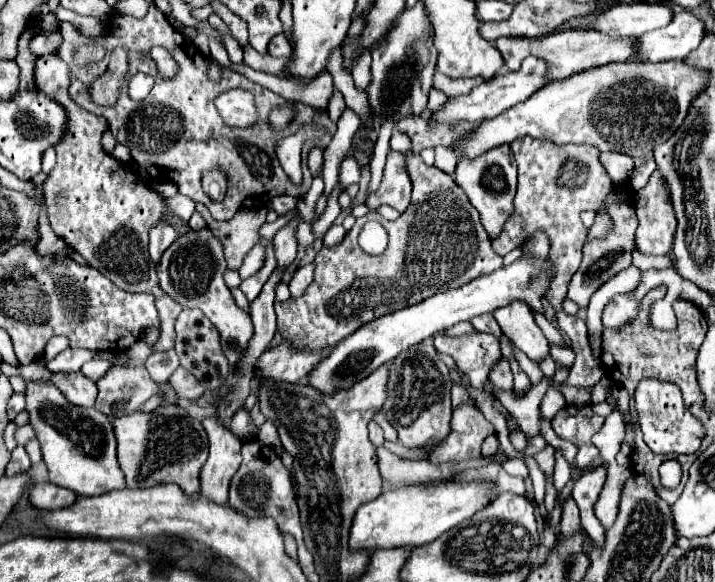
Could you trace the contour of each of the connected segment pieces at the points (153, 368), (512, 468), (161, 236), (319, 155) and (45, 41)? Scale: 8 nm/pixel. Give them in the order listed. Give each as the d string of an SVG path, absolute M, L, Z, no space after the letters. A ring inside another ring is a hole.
M175 350L153 353L145 362L151 379L157 384L167 382L167 378L177 370L177 366L179 366L179 360L177 360Z
M519 458L507 460L507 462L503 464L503 468L505 468L509 474L521 476L521 478L527 478L527 476L529 476L529 468L527 468L527 464L525 464L523 460L519 460Z
M157 224L151 232L149 232L149 254L151 260L157 264L163 256L163 252L173 244L175 240L175 230L169 224Z
M318 147L313 148L308 155L308 166L312 177L316 177L323 169L323 150Z
M58 31L49 34L37 34L30 42L31 51L37 56L41 57L43 55L52 53L62 43L62 37Z

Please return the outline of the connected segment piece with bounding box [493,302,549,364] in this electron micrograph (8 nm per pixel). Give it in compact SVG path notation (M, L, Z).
M509 304L505 308L497 308L493 312L497 324L509 336L519 350L523 350L531 362L541 364L549 352L547 338L543 336L541 328L533 320L533 310L525 308L525 304Z

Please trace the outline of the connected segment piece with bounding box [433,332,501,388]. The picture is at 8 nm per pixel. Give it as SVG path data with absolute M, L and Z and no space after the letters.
M481 332L457 338L437 334L433 338L433 344L437 350L443 350L445 354L453 356L459 370L463 370L471 380L471 386L477 388L483 386L483 382L489 378L491 366L501 356L499 340L493 338L491 334L481 334Z

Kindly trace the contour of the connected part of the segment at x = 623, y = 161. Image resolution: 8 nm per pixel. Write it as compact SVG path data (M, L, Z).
M599 152L599 160L607 168L607 174L611 176L611 180L615 184L621 182L621 180L625 180L631 174L631 170L633 170L633 160L625 154Z

